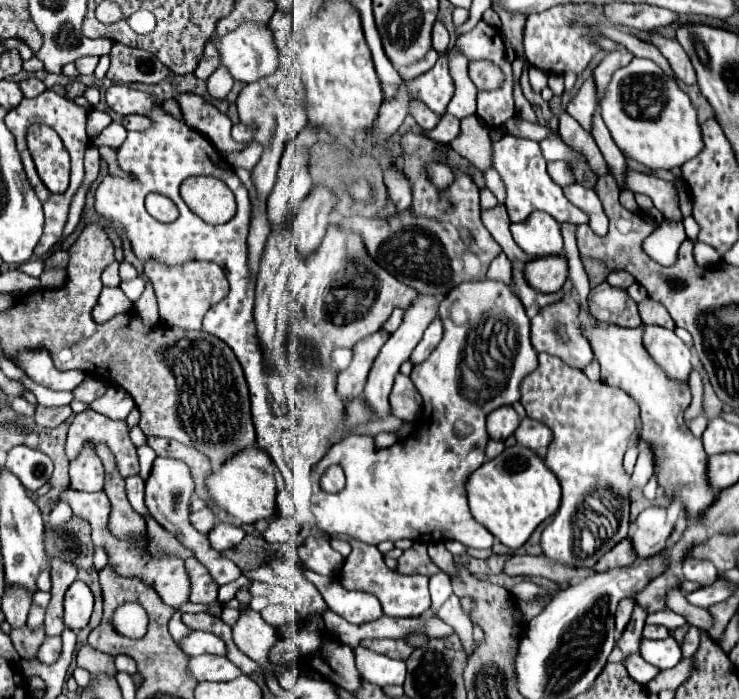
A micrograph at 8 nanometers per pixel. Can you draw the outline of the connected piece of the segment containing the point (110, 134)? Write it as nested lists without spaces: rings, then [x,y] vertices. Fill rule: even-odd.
[[[112,122],[108,128],[102,130],[102,136],[96,136],[96,140],[92,140],[96,146],[112,146],[112,148],[118,148],[122,142],[126,140],[126,128],[122,124],[116,124]]]

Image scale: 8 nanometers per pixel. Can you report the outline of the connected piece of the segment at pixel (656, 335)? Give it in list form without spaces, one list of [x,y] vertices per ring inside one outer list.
[[[644,324],[642,328],[642,344],[650,352],[650,356],[660,364],[660,368],[672,380],[688,380],[688,374],[692,370],[692,352],[688,350],[688,346],[668,328],[650,324]]]

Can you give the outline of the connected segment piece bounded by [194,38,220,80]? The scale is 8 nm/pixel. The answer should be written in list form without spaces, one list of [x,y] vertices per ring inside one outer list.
[[[210,38],[210,40],[208,40],[208,44],[206,44],[206,48],[204,48],[202,60],[198,62],[198,66],[196,66],[196,70],[194,70],[194,76],[196,76],[196,78],[206,80],[206,78],[208,78],[208,76],[218,68],[218,66],[220,66],[218,48],[216,48],[214,38]]]

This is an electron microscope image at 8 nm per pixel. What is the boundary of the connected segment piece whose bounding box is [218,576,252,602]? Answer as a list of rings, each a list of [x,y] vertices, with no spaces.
[[[240,576],[238,580],[234,580],[234,582],[230,582],[230,584],[226,584],[226,586],[222,586],[222,588],[220,588],[218,600],[220,600],[220,602],[228,602],[230,598],[234,598],[234,596],[236,596],[236,592],[238,592],[240,588],[246,588],[246,586],[250,586],[250,584],[252,584],[252,580],[250,580],[250,578]]]

